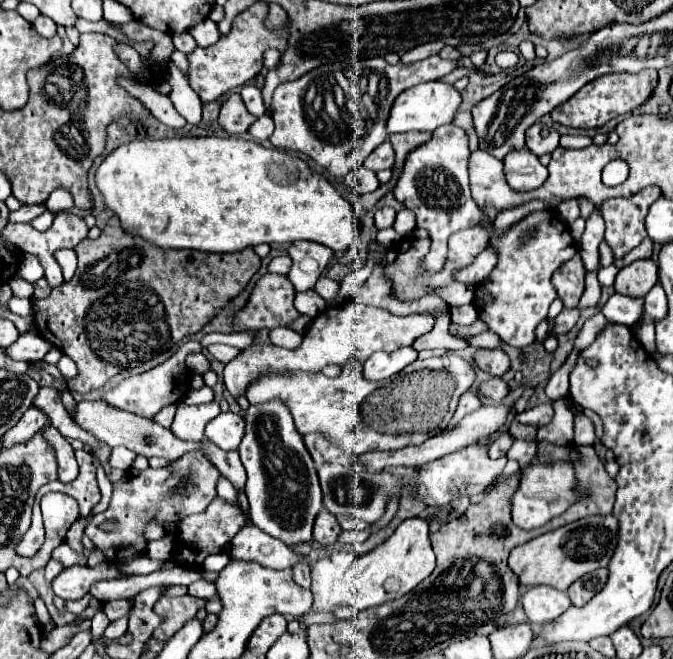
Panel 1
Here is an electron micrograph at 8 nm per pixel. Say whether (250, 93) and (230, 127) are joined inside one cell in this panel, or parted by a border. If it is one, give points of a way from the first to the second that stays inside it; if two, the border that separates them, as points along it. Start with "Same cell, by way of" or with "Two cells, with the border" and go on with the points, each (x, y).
Two cells, with the border (238, 91), (240, 93), (240, 96), (242, 97), (242, 100), (244, 101), (244, 104), (246, 105), (246, 108), (254, 116), (257, 117)

